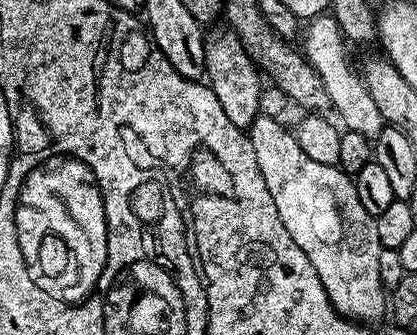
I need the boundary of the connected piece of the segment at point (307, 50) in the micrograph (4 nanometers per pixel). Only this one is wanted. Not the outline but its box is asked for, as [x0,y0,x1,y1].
[301,16,385,138]

